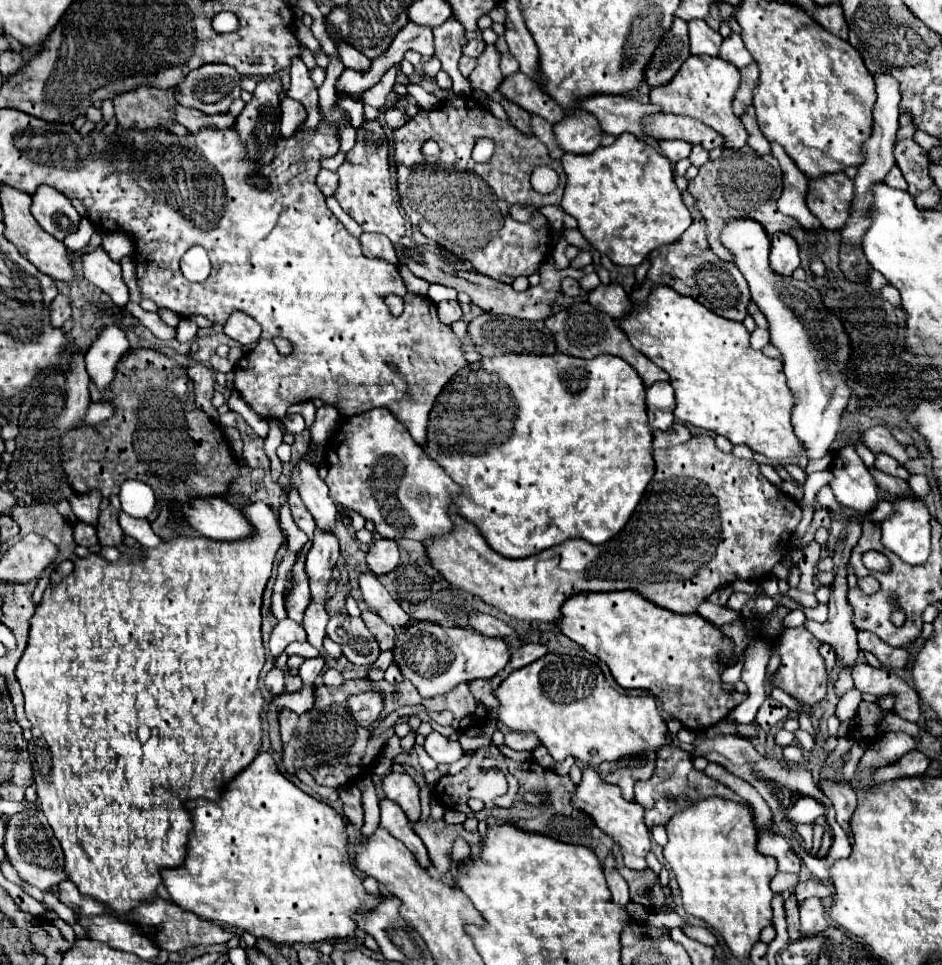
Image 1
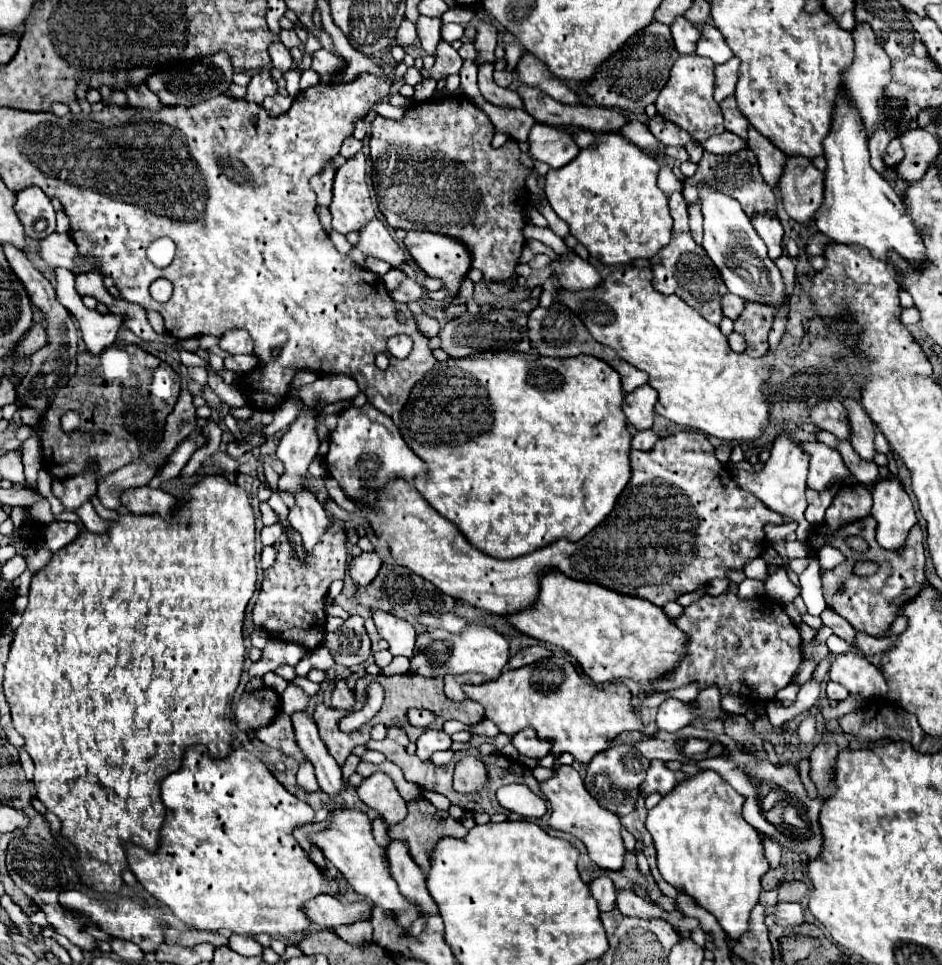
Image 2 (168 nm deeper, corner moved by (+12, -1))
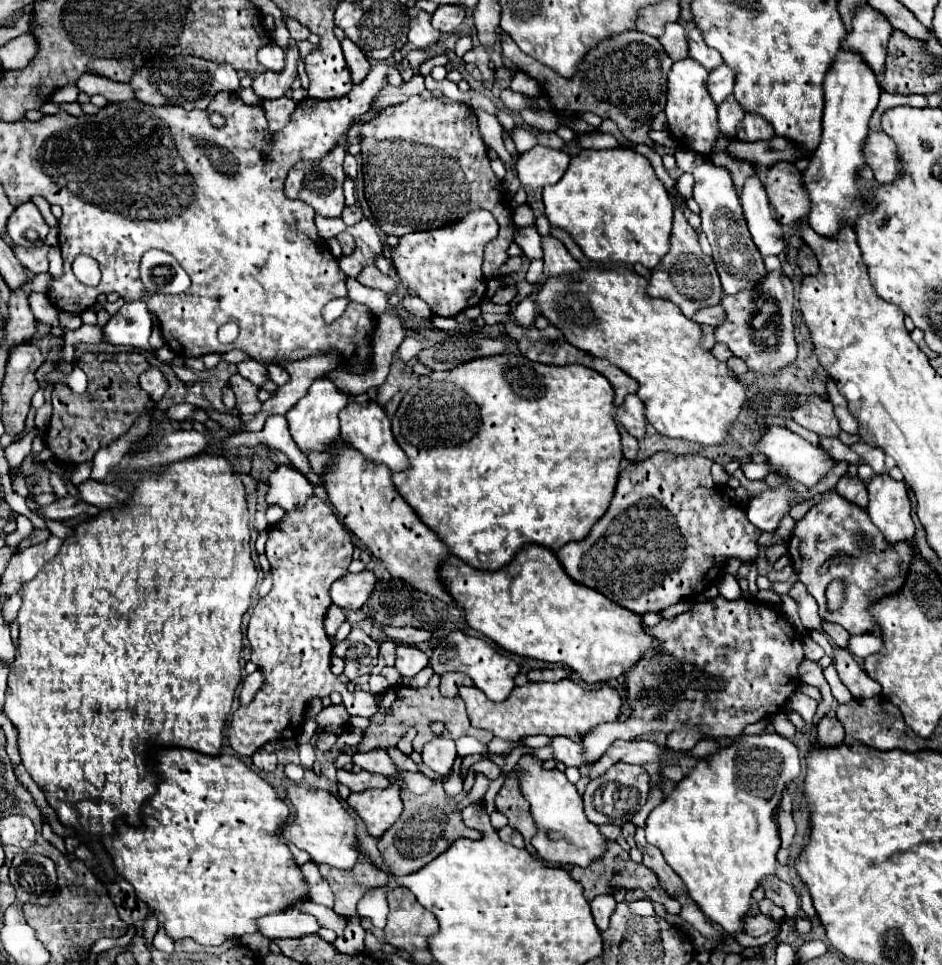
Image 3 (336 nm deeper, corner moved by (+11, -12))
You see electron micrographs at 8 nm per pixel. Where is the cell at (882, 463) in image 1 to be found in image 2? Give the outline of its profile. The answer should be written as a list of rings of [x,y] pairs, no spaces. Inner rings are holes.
[[[848,398],[844,400],[848,418],[850,418],[850,426],[854,430],[854,434],[850,436],[850,444],[856,450],[856,454],[862,460],[874,460],[876,456],[876,448],[874,448],[874,422],[870,420],[870,416],[864,412],[862,404],[858,404],[856,400]]]

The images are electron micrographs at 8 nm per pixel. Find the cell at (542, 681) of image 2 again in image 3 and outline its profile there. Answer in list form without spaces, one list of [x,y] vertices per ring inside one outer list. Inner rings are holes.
[[[563,679],[559,683],[527,683],[523,687],[515,687],[503,703],[489,701],[477,687],[461,687],[459,697],[467,705],[467,715],[473,727],[491,731],[495,737],[505,741],[519,741],[529,735],[563,735],[571,741],[581,741],[581,737],[593,725],[617,721],[621,711],[621,697],[611,685],[589,691],[571,679]]]

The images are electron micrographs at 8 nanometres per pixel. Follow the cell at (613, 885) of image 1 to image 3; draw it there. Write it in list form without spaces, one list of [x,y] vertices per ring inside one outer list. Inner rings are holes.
[[[599,895],[591,901],[591,911],[593,911],[593,921],[599,931],[605,931],[609,927],[609,917],[615,909],[615,899],[613,895]]]

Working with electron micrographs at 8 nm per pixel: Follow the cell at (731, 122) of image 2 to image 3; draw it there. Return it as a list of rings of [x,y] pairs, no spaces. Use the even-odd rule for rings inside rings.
[[[729,95],[723,103],[717,105],[717,111],[719,111],[719,129],[721,129],[721,133],[723,135],[729,135],[729,137],[735,137],[737,123],[745,115],[743,107],[735,101],[733,95]]]

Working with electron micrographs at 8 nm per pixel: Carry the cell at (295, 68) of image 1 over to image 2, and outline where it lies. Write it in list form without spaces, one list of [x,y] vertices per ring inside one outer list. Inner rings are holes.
[[[274,42],[274,46],[270,46],[270,60],[272,60],[272,66],[280,68],[282,72],[288,72],[292,66],[290,50],[282,42]]]

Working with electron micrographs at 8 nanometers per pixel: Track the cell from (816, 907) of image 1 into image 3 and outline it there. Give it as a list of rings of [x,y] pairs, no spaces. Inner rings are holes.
[[[757,913],[757,915],[747,915],[743,917],[743,929],[749,933],[749,935],[763,935],[767,931],[781,931],[783,925],[775,925],[775,921],[771,921],[771,917],[763,915],[763,913]]]

